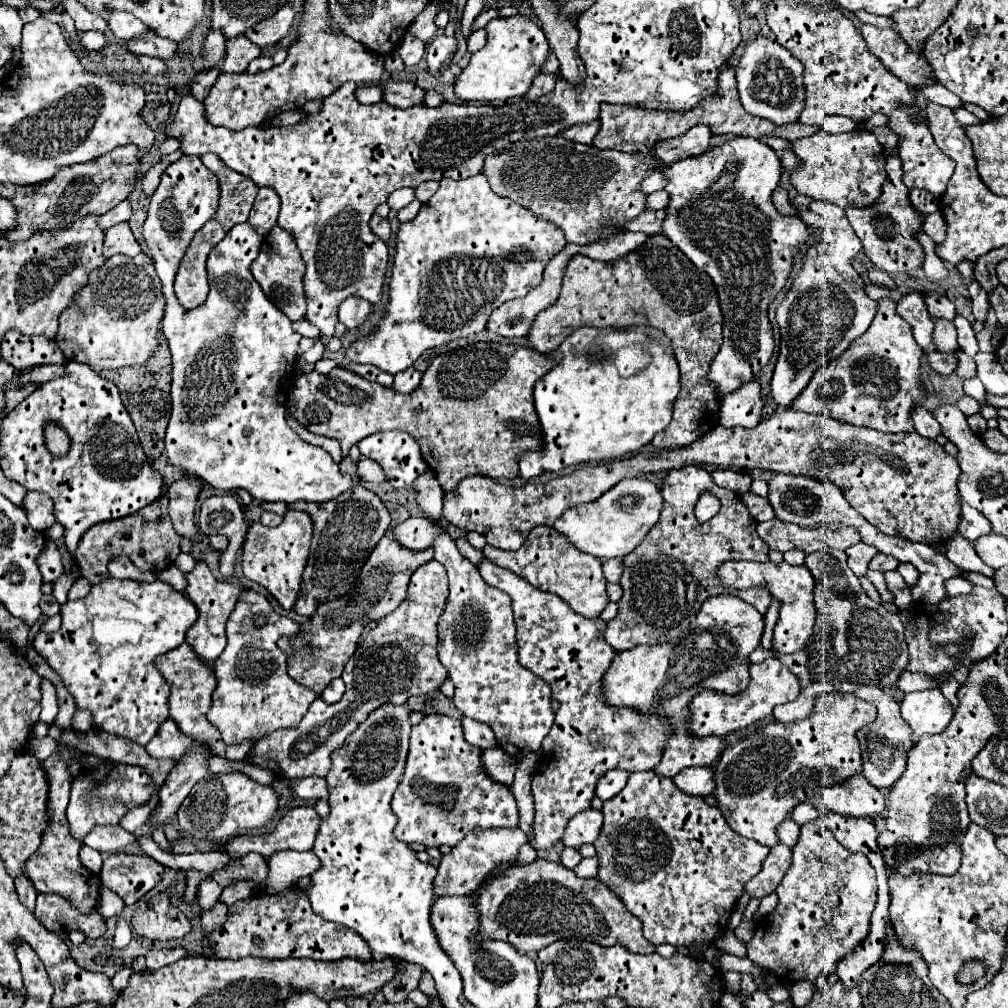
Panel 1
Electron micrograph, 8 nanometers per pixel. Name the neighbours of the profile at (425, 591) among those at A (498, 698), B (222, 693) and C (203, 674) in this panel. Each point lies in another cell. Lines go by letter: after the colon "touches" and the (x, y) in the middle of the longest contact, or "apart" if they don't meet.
A: touches (440, 616)
B: touches (292, 727)
C: touches (249, 750)

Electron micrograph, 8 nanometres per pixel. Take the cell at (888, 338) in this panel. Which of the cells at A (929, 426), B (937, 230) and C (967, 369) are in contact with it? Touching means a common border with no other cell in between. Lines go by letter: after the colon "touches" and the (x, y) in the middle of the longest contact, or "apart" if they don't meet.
A: touches (911, 416)
B: apart
C: apart

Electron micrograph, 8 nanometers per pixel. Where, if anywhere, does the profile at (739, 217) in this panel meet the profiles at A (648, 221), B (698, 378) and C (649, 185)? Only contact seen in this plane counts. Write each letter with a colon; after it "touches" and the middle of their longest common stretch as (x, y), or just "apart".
A: touches (663, 220)
B: touches (719, 305)
C: touches (666, 176)

